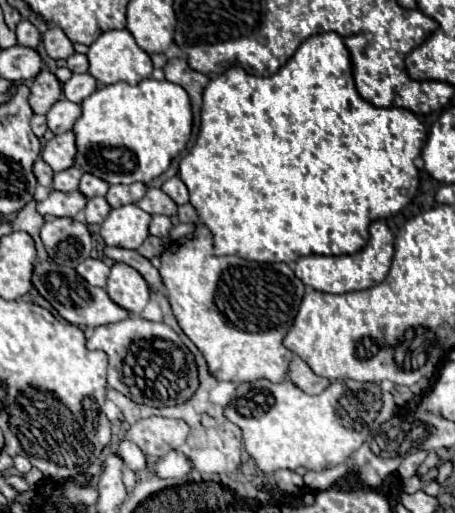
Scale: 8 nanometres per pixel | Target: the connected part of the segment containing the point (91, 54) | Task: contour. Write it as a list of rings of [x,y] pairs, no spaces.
[[[128,29],[122,31],[106,31],[102,33],[88,51],[88,59],[90,59],[90,75],[96,77],[100,83],[118,83],[118,81],[126,81],[130,85],[136,85],[138,81],[146,79],[152,75],[152,61],[150,55],[138,47],[136,39],[132,37],[132,33]]]

